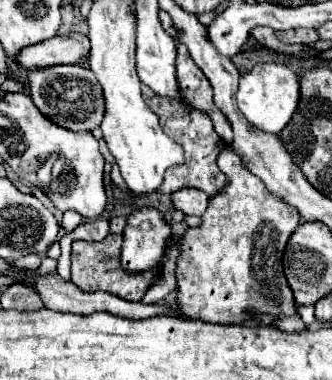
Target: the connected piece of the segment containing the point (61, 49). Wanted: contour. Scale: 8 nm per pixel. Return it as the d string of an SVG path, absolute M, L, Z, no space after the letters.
M84 33L56 35L46 43L36 43L34 47L26 47L22 55L18 55L18 63L24 69L32 67L50 67L64 63L80 63L90 55L90 39Z

